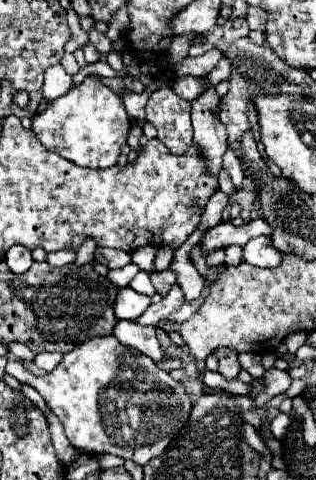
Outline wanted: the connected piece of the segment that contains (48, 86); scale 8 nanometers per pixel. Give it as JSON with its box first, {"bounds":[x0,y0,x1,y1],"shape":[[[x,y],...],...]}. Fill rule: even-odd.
{"bounds":[44,65,72,101],"shape":[[[52,65],[44,73],[44,99],[54,101],[72,89],[72,77],[62,69],[62,65]]]}

